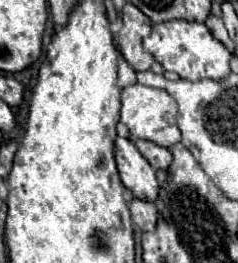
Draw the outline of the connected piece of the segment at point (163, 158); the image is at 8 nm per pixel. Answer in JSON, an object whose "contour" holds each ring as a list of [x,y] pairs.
{"contour":[[[136,140],[134,142],[136,148],[140,150],[140,154],[156,168],[156,170],[168,170],[168,166],[172,164],[172,154],[168,148],[162,148],[154,142],[148,140]]]}

